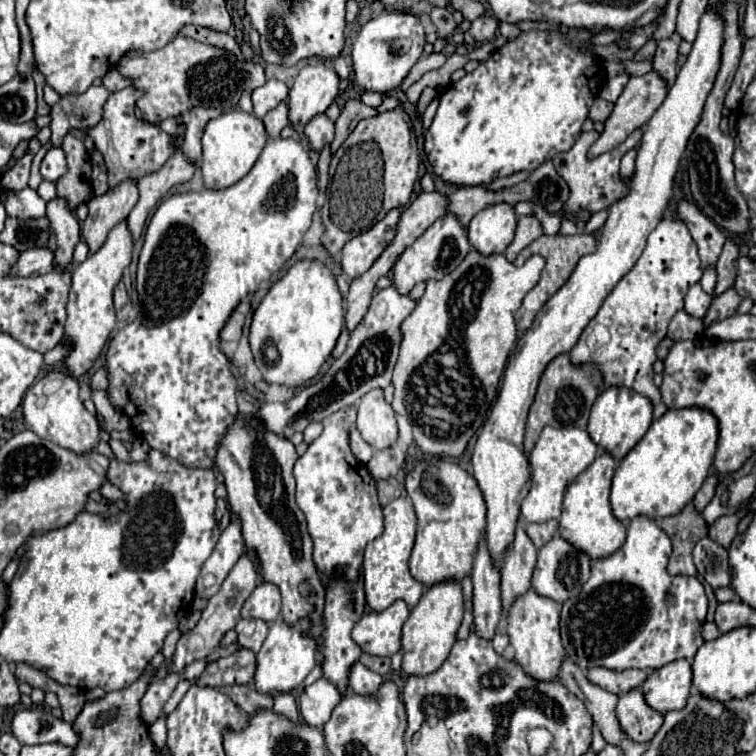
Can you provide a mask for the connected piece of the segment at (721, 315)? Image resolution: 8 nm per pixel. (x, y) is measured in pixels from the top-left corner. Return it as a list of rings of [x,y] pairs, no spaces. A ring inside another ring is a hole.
[[[728,288],[728,290],[722,292],[720,296],[716,296],[716,298],[712,300],[712,306],[710,306],[708,314],[704,316],[704,326],[712,324],[714,320],[724,320],[726,316],[736,314],[740,302],[742,302],[742,298],[738,296],[738,292],[736,292],[734,288]]]

